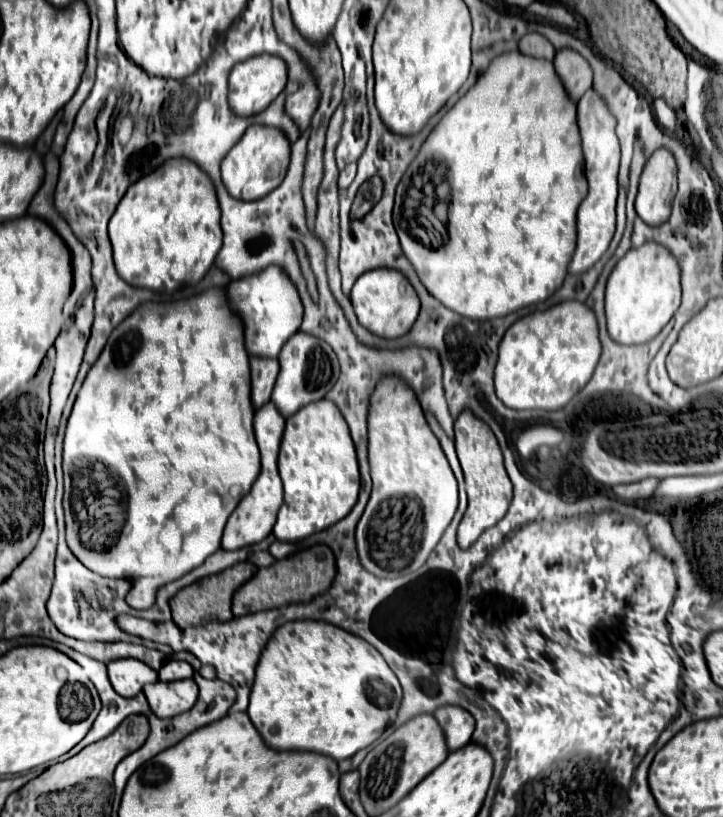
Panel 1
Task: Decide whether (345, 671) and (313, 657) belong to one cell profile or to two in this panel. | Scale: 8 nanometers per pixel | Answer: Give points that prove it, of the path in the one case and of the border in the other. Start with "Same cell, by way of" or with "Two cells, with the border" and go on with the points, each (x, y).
Same cell, by way of (348, 677), (328, 681)

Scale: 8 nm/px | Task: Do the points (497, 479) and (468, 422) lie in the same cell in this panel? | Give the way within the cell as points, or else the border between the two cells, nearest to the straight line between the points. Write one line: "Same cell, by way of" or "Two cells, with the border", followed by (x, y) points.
Same cell, by way of (497, 465)

